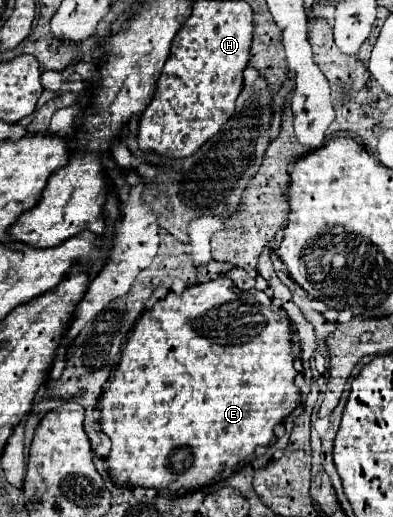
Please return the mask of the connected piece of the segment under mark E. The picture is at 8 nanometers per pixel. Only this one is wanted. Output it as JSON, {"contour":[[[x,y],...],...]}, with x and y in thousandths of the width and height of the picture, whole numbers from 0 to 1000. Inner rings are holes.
{"contour":[[[557,534],[552,542],[532,542],[522,549],[496,549],[496,553],[476,553],[466,561],[466,569],[445,569],[430,565],[415,580],[399,580],[394,592],[364,607],[354,615],[354,623],[344,627],[344,634],[333,638],[323,662],[313,665],[313,681],[308,681],[308,700],[298,704],[298,712],[288,716],[282,739],[277,739],[277,754],[262,758],[262,781],[257,781],[257,832],[282,847],[288,863],[282,874],[272,882],[272,905],[288,921],[288,928],[303,940],[369,940],[369,944],[435,944],[440,952],[481,952],[481,948],[501,948],[527,940],[552,913],[578,909],[578,905],[598,905],[608,894],[618,894],[623,886],[644,882],[649,870],[659,863],[679,863],[695,851],[695,828],[720,816],[720,809],[730,809],[756,781],[766,778],[761,754],[746,743],[756,716],[746,708],[746,642],[740,642],[740,627],[730,607],[695,592],[690,576],[654,561],[608,561],[593,542],[583,534]]]}

